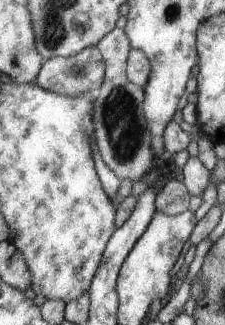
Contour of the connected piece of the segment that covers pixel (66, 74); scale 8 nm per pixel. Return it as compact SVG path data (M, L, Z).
M96 45L69 57L44 60L35 84L59 95L95 93L105 77L105 62Z

